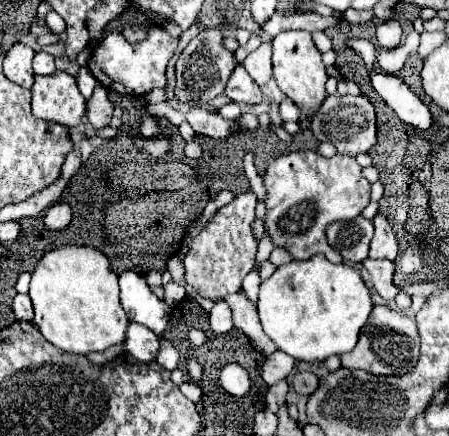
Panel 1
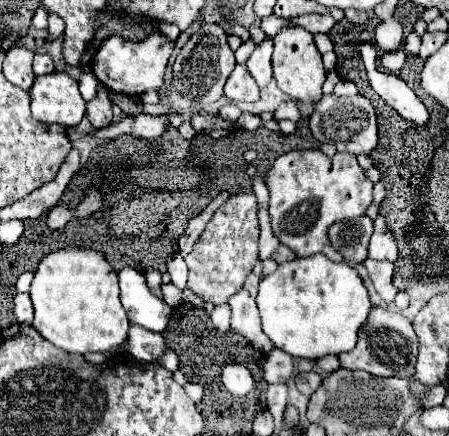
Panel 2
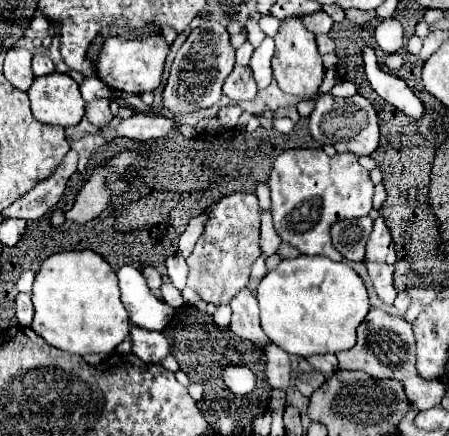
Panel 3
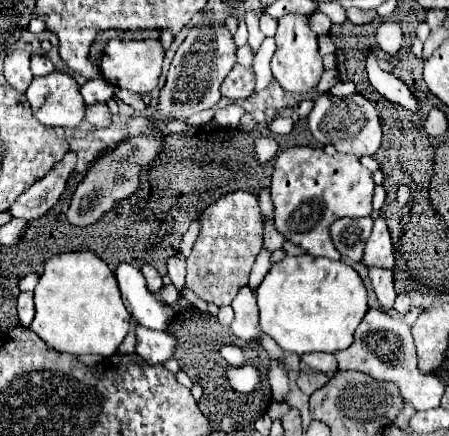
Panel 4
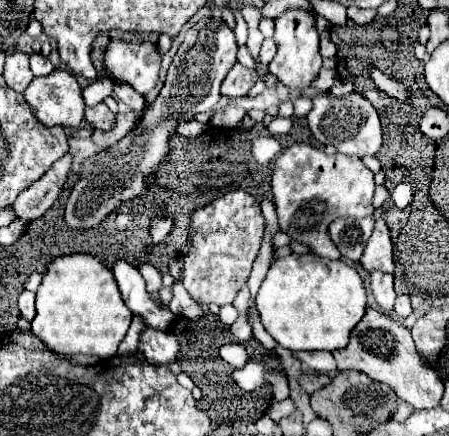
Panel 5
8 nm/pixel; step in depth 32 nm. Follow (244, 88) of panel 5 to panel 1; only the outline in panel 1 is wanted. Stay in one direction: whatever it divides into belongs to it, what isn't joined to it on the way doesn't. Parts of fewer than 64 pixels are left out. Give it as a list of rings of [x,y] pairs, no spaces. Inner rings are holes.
[[[236,66],[224,92],[230,100],[246,102],[246,104],[258,104],[262,102],[262,92],[258,84],[250,78],[250,74],[244,70],[244,66]]]

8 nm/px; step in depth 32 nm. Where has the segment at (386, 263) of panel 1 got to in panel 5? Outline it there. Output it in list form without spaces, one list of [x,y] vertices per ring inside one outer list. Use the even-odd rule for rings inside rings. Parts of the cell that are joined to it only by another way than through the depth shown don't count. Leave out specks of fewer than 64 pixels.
[[[372,272],[370,278],[372,278],[370,288],[374,292],[376,302],[380,304],[380,308],[386,314],[390,314],[392,306],[394,306],[394,300],[396,300],[396,292],[392,288],[392,276],[390,274],[382,274],[382,272]]]

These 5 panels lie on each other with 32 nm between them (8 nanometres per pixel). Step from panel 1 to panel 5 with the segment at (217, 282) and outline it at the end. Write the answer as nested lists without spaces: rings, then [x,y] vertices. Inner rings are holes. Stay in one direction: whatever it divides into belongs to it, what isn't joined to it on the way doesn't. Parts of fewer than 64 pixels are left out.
[[[234,190],[228,192],[220,198],[216,198],[214,202],[196,208],[190,214],[190,250],[184,256],[184,288],[188,290],[188,294],[198,302],[198,304],[216,304],[216,306],[224,306],[234,302],[238,290],[246,284],[248,276],[250,276],[250,268],[254,258],[258,256],[260,250],[260,242],[264,236],[264,216],[260,212],[260,204],[256,202],[256,198],[244,190]]]

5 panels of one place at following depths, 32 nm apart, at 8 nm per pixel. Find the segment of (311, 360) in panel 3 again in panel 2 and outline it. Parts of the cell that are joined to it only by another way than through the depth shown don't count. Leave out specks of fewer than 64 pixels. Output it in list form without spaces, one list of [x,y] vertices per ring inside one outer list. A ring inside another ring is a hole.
[[[322,356],[322,358],[316,358],[314,360],[316,362],[316,366],[320,368],[320,370],[324,370],[326,374],[332,374],[334,370],[338,370],[340,368],[340,364],[338,364],[338,358],[336,356]]]

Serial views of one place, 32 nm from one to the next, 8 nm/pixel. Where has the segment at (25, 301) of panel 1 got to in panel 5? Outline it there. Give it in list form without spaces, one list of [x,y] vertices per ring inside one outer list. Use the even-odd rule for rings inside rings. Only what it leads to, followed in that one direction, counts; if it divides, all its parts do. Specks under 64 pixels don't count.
[[[24,290],[18,298],[18,308],[20,308],[20,314],[28,320],[32,320],[36,316],[36,306],[34,306],[34,300],[36,300],[36,294],[34,292],[28,292]]]

